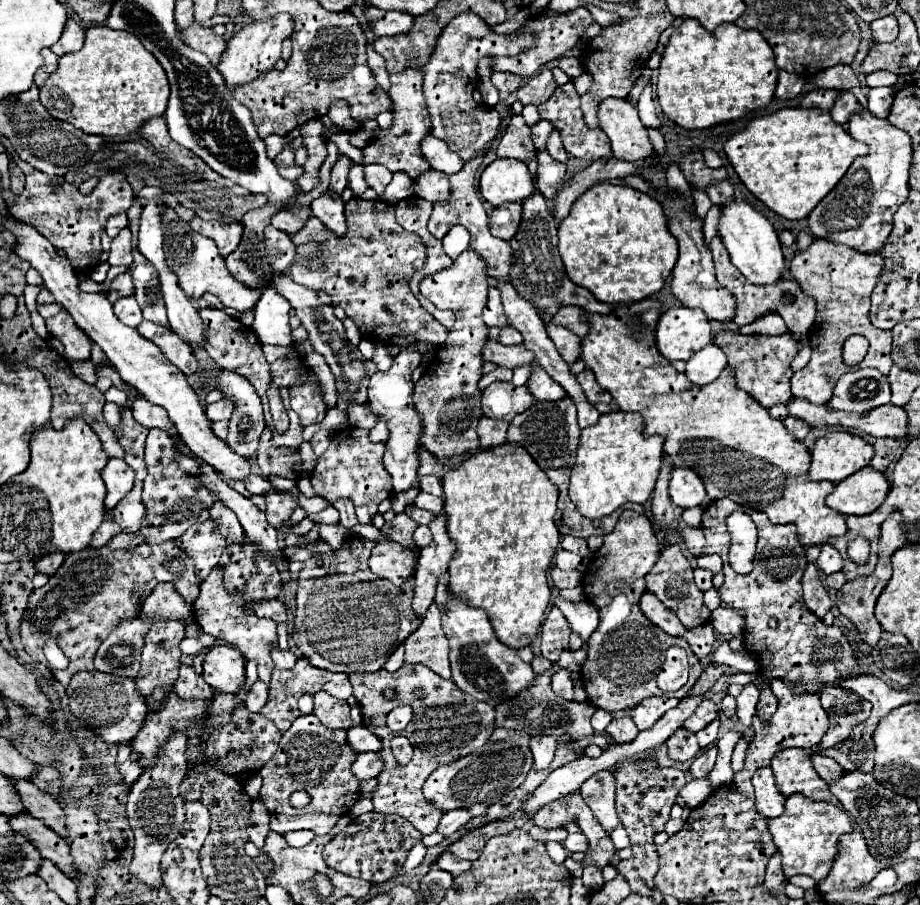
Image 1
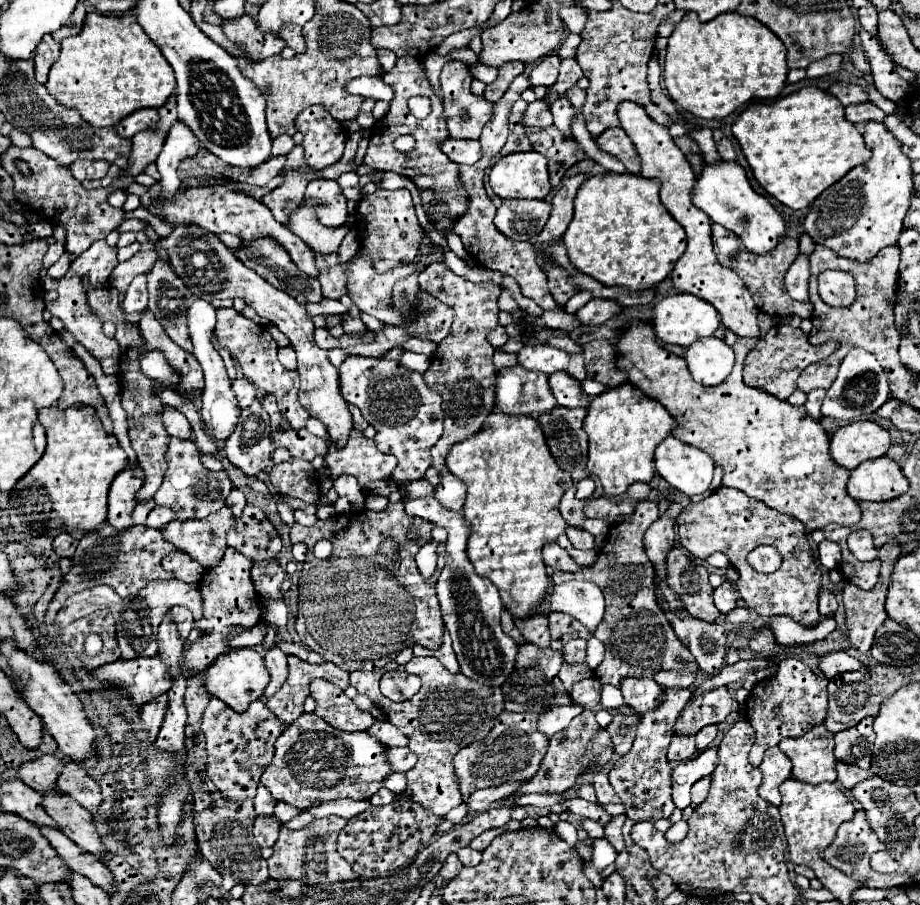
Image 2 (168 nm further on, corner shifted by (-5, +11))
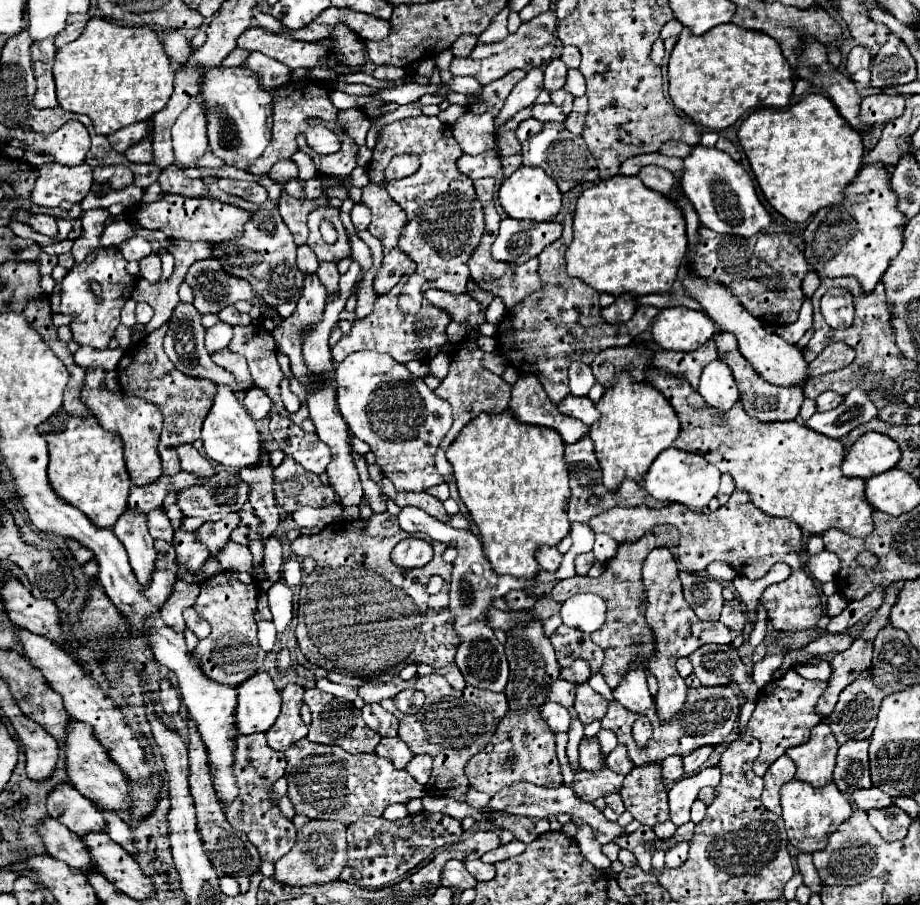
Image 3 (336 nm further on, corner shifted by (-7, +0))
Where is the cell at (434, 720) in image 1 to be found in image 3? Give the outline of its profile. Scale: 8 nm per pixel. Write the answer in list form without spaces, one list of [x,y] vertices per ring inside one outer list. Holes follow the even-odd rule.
[[[417,674],[411,680],[401,680],[399,676],[395,676],[391,682],[365,682],[359,686],[357,692],[367,704],[377,702],[385,710],[389,710],[397,716],[399,738],[409,746],[409,750],[413,754],[433,756],[431,778],[425,786],[427,794],[465,802],[467,800],[465,794],[469,790],[469,780],[463,772],[465,762],[489,744],[489,740],[497,728],[497,722],[507,714],[509,708],[507,708],[505,694],[479,690],[475,686],[465,686],[463,690],[455,690],[439,674],[427,674],[427,676]],[[405,688],[417,688],[417,690],[425,692],[425,704],[421,706],[421,710],[415,716],[403,714],[393,706],[393,696]]]

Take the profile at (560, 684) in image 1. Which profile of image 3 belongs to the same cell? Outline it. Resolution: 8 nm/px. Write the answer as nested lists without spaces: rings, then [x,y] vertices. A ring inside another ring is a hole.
[[[579,684],[577,686],[577,696],[575,696],[575,710],[579,714],[579,720],[589,724],[593,720],[599,720],[605,716],[609,702],[597,694],[589,684]]]

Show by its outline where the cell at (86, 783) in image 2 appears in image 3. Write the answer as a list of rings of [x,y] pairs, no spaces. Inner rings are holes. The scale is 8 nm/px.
[[[99,808],[99,812],[105,818],[105,834],[111,840],[115,840],[117,844],[129,848],[129,852],[135,852],[135,848],[133,848],[133,834],[129,830],[129,824],[123,822],[117,812],[111,812],[111,810],[105,812],[105,808]]]

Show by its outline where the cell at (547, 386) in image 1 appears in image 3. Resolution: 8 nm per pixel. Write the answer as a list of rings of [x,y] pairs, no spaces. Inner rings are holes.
[[[569,394],[567,398],[563,398],[559,402],[557,408],[559,408],[561,414],[577,418],[577,420],[581,420],[587,426],[591,426],[593,422],[599,420],[599,410],[595,408],[595,404],[587,396],[573,396],[573,394]]]

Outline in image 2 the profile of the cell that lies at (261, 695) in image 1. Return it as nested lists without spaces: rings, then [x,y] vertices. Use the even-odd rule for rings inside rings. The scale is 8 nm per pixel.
[[[271,647],[267,651],[267,655],[265,655],[265,665],[267,665],[269,675],[271,675],[271,681],[269,681],[267,689],[265,689],[265,697],[271,697],[285,683],[285,677],[287,677],[287,655],[279,647]]]

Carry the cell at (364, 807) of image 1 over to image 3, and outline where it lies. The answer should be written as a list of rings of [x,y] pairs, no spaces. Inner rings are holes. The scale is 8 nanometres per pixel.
[[[393,804],[393,806],[389,806],[385,812],[383,812],[383,818],[387,818],[387,820],[401,820],[401,818],[405,818],[409,812],[407,812],[407,808],[405,808],[405,804]]]

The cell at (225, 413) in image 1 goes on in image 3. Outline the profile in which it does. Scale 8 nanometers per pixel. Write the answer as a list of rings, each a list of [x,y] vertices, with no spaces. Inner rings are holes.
[[[253,386],[251,390],[247,390],[245,400],[243,400],[243,406],[245,406],[245,410],[249,412],[249,416],[253,420],[261,420],[261,418],[265,418],[269,414],[271,400],[269,400],[269,396],[265,392],[261,392],[259,388]]]

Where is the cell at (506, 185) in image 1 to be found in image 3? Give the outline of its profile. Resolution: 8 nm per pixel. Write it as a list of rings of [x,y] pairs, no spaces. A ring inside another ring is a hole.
[[[521,166],[517,172],[513,172],[509,178],[503,180],[499,188],[499,204],[511,218],[527,218],[535,222],[545,222],[545,220],[551,220],[559,212],[561,192],[555,180],[549,178],[543,168]]]

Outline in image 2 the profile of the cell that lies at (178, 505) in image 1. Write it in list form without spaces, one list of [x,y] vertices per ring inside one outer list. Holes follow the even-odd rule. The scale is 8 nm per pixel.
[[[171,437],[169,451],[167,451],[167,463],[169,469],[165,473],[163,485],[155,493],[157,505],[167,505],[175,511],[177,519],[205,519],[211,513],[219,511],[221,505],[225,505],[225,497],[231,493],[233,483],[227,475],[227,471],[209,471],[199,461],[199,449],[193,441],[181,441],[177,437]]]

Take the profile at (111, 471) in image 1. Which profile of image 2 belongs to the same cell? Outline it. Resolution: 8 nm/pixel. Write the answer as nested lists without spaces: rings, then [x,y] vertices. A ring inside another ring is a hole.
[[[131,469],[119,473],[109,489],[109,515],[107,523],[113,529],[131,529],[135,523],[131,513],[137,505],[137,489],[141,489],[141,479],[133,477]]]

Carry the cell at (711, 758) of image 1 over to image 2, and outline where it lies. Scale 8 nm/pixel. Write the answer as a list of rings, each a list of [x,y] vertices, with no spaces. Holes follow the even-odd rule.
[[[709,747],[697,757],[679,763],[671,777],[673,777],[673,803],[677,809],[685,809],[691,805],[691,787],[695,781],[709,777],[717,767],[717,747]]]

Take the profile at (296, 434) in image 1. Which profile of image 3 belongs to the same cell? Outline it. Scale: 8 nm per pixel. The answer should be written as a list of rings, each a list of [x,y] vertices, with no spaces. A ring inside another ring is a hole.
[[[253,324],[253,326],[247,326],[247,328],[243,328],[243,326],[235,326],[235,328],[233,328],[233,338],[231,338],[231,342],[229,342],[229,350],[247,358],[247,362],[249,362],[249,370],[251,370],[251,376],[253,376],[255,386],[261,388],[261,390],[265,390],[265,394],[271,398],[275,410],[277,410],[281,416],[285,416],[285,418],[293,420],[296,425],[301,426],[305,418],[309,416],[308,408],[303,404],[303,384],[301,384],[296,378],[291,380],[291,392],[299,396],[299,400],[301,400],[301,408],[299,408],[299,412],[289,414],[289,412],[285,410],[285,406],[281,404],[281,388],[279,388],[279,384],[281,384],[281,380],[283,380],[283,372],[281,372],[281,368],[279,368],[279,364],[277,364],[277,356],[275,356],[277,352],[275,352],[273,336],[271,336],[261,324]]]

